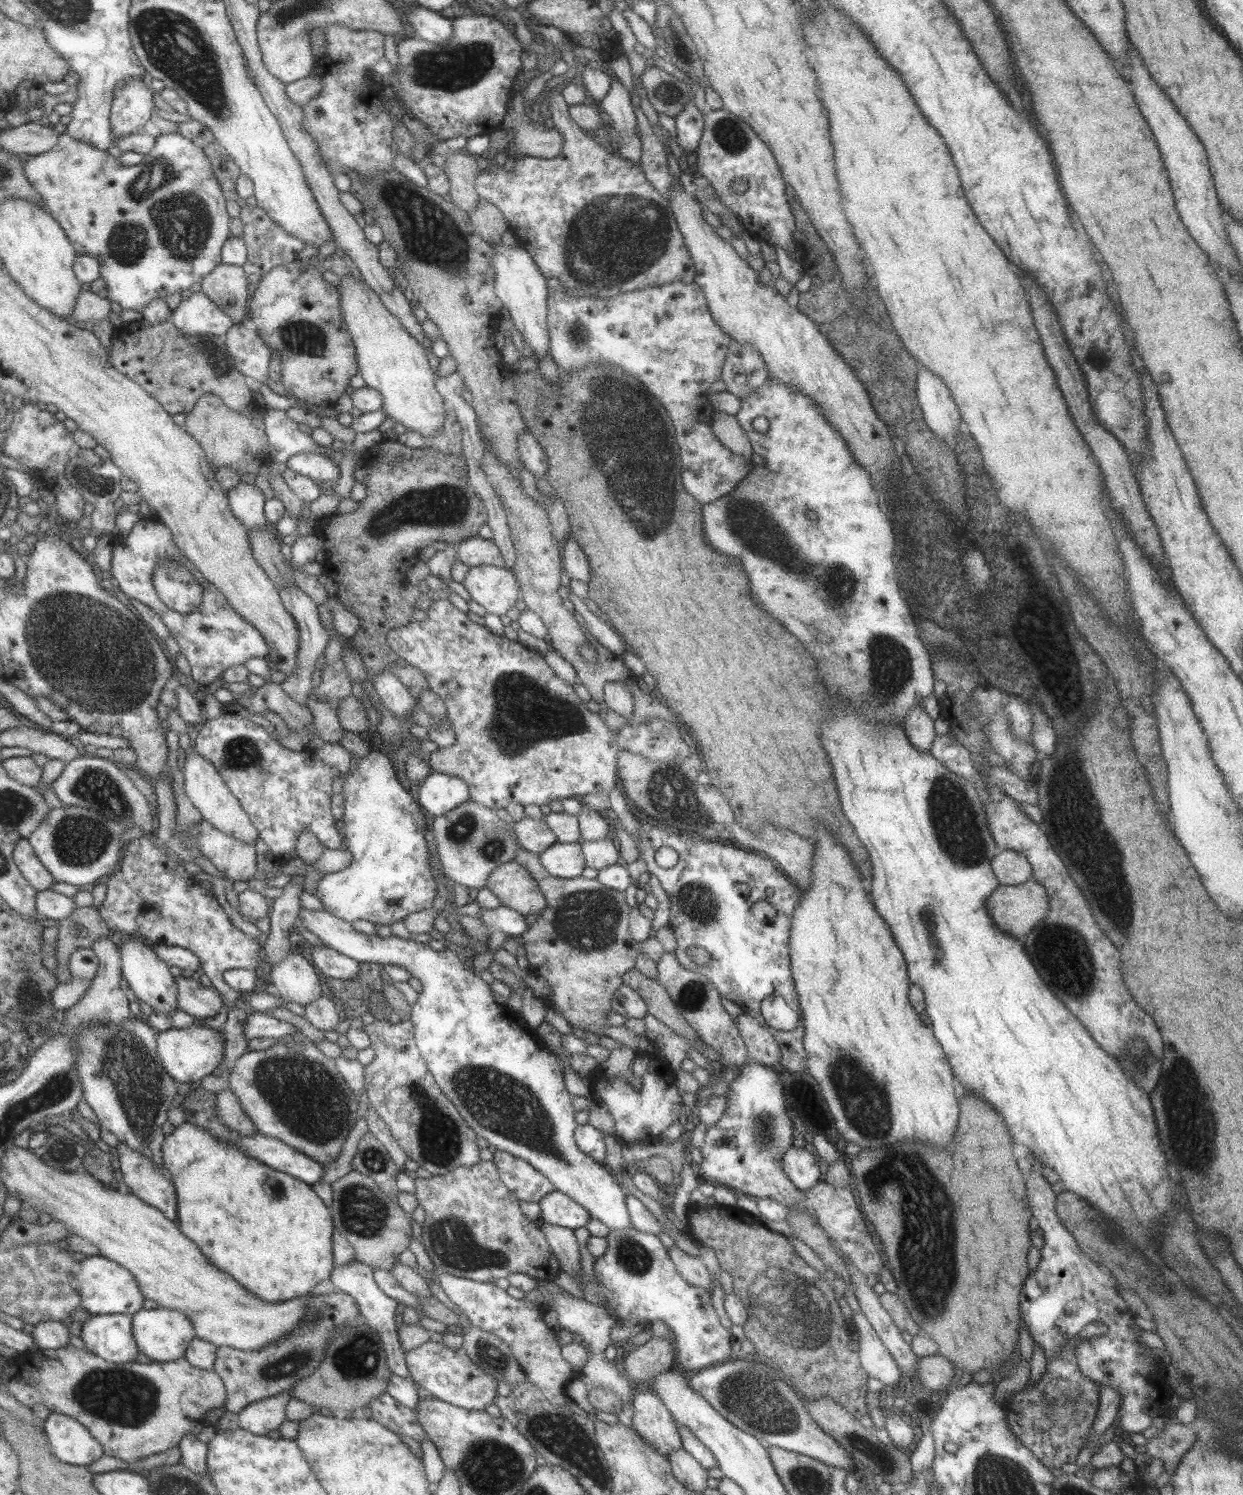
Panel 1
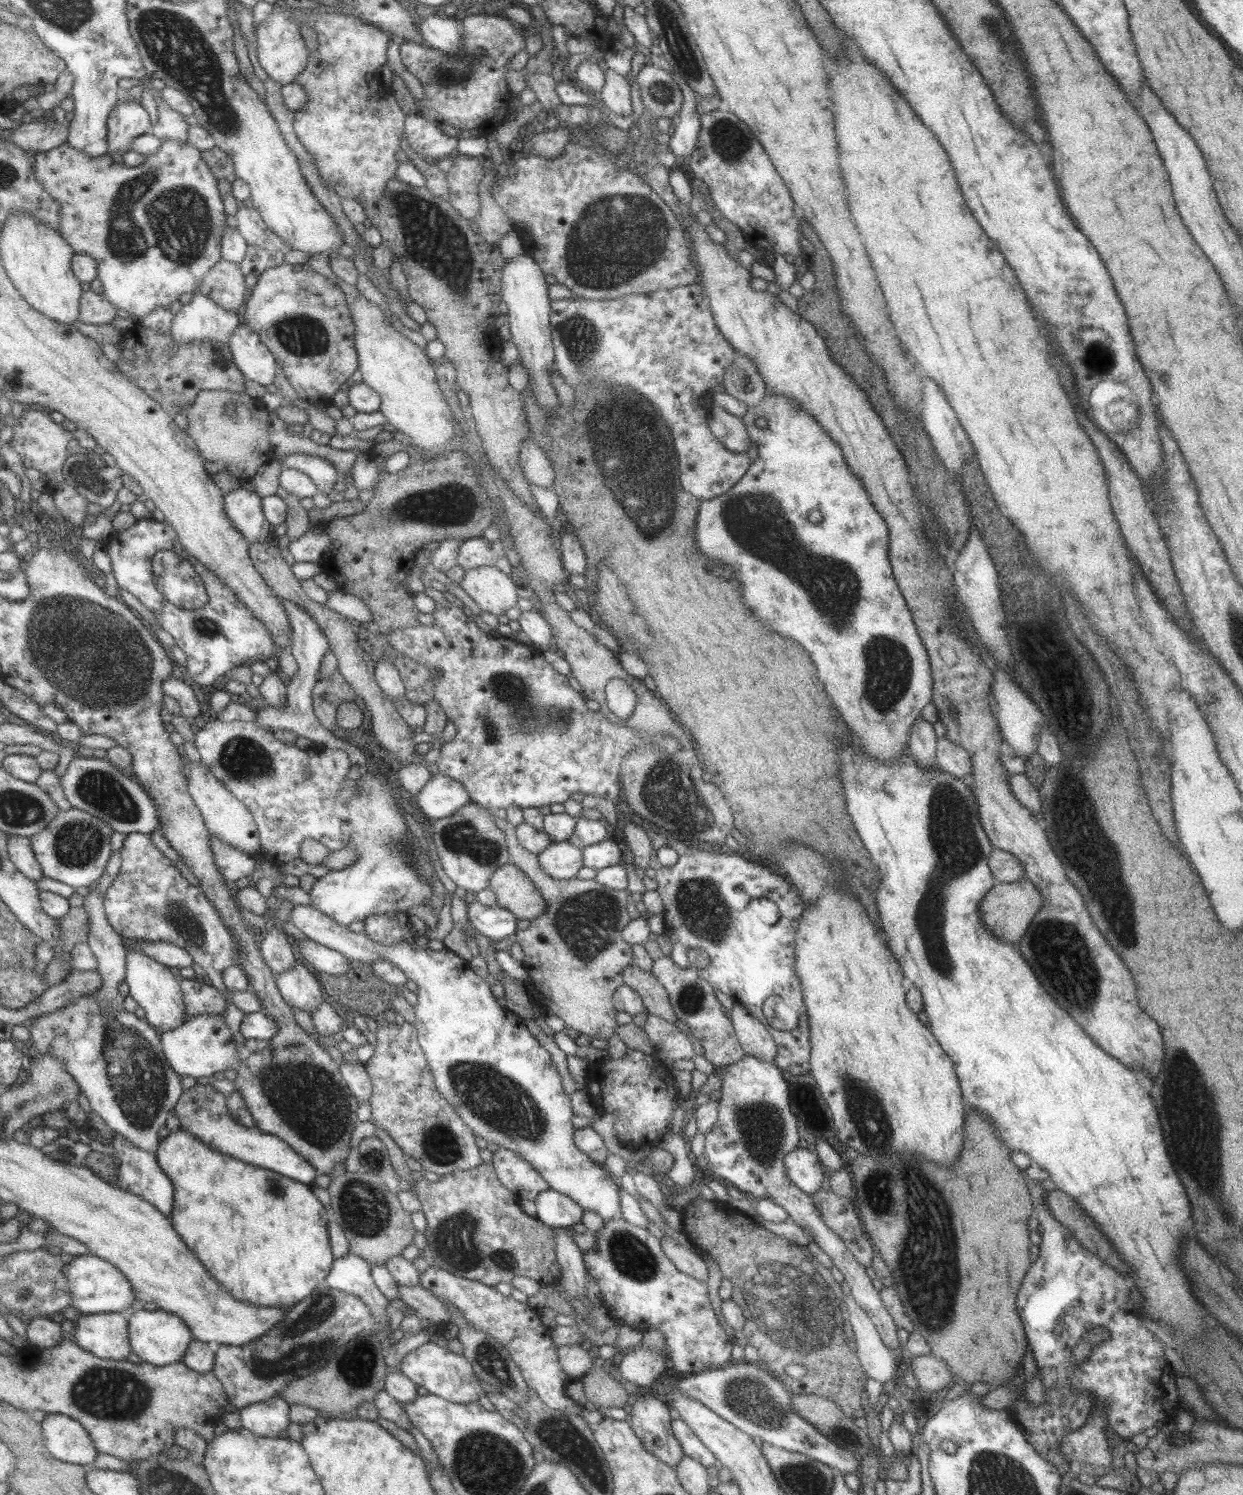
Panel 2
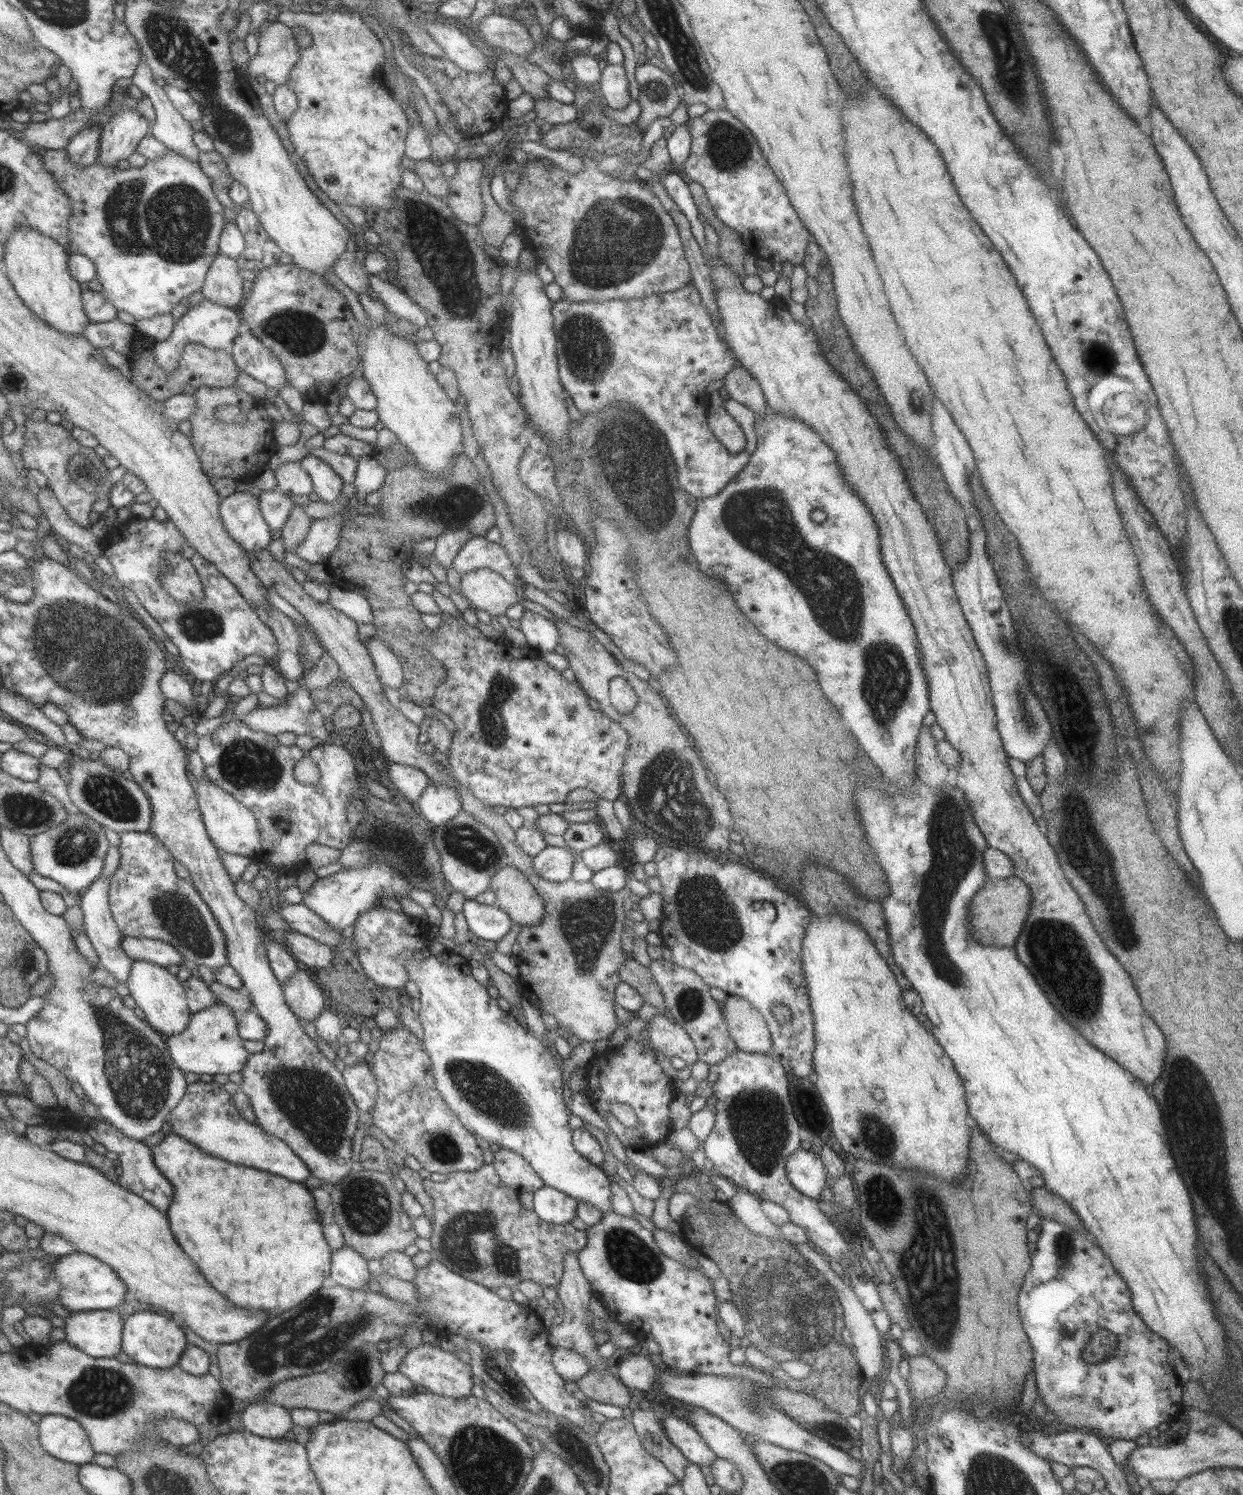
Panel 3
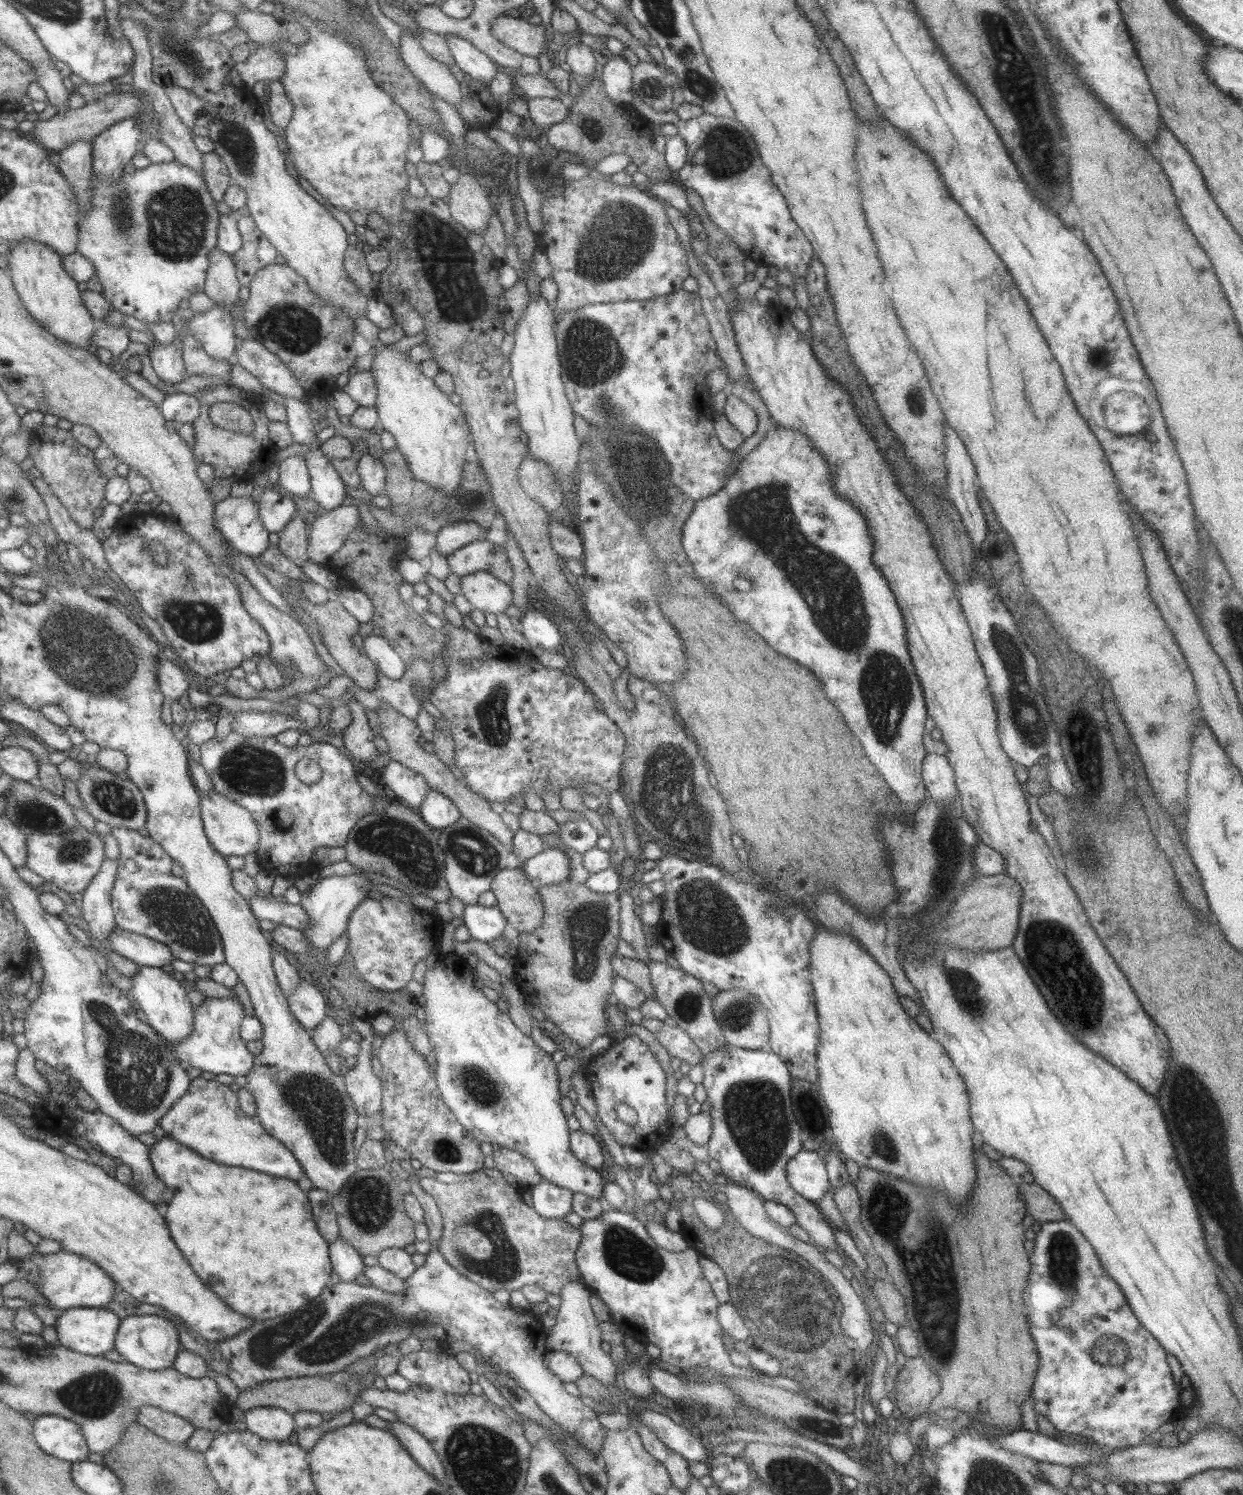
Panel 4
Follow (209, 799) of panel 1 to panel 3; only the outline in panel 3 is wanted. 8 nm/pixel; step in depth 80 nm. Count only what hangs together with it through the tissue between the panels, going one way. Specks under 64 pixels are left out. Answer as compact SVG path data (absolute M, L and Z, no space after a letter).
M210 780L199 781L195 788L195 796L203 820L203 825L214 847L220 852L237 853L250 858L260 850L260 833L253 813L240 802L237 802L224 790L217 788Z

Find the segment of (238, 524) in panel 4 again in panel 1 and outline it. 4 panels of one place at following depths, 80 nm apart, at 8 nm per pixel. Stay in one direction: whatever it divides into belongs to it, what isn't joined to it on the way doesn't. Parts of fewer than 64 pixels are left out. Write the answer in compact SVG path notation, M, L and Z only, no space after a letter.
M239 482L227 493L227 499L231 514L239 520L248 533L266 525L263 510L265 499L255 484Z

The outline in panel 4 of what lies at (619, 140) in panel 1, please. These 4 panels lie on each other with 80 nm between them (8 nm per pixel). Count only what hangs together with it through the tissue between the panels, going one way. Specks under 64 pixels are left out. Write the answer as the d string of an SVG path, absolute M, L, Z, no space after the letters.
M624 55L608 57L602 66L601 80L606 95L614 103L629 104L633 98L632 91L632 62Z

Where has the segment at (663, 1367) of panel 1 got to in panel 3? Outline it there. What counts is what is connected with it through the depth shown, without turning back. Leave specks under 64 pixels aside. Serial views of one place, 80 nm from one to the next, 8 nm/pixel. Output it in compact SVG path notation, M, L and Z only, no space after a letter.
M634 1354L613 1367L615 1377L628 1388L645 1392L655 1382L655 1367L645 1355Z

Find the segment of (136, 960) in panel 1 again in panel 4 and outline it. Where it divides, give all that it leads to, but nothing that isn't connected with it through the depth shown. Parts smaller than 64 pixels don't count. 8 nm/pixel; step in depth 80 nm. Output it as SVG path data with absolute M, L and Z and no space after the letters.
M139 967L135 977L132 979L130 994L139 1004L140 1010L147 1017L147 1024L154 1028L154 1031L172 1045L187 1038L193 1028L193 1009L190 1000L187 998L185 987L167 972L156 967Z

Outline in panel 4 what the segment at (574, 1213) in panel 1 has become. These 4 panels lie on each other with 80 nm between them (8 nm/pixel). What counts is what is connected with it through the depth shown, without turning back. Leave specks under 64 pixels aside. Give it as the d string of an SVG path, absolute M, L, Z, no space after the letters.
M541 1180L529 1191L531 1194L531 1207L543 1218L565 1218L571 1212L571 1192Z

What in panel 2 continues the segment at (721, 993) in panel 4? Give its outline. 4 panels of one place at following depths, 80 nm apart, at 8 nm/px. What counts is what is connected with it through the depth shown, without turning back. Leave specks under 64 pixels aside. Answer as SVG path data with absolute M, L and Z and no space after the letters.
M733 1001L731 1009L727 1011L729 1020L731 1021L736 1039L739 1041L745 1055L751 1055L761 1060L774 1060L776 1053L776 1044L769 1034L769 1027L764 1022L757 1020L749 1014L746 1006Z

